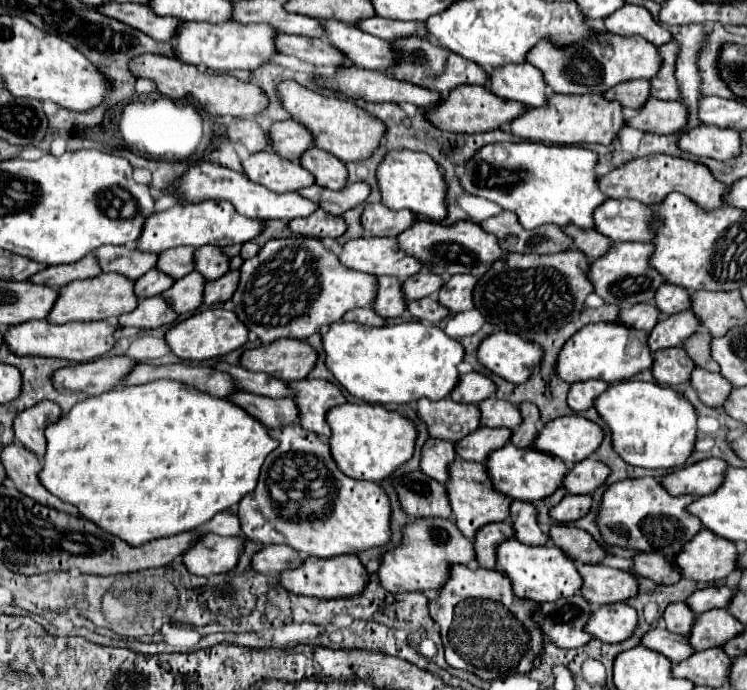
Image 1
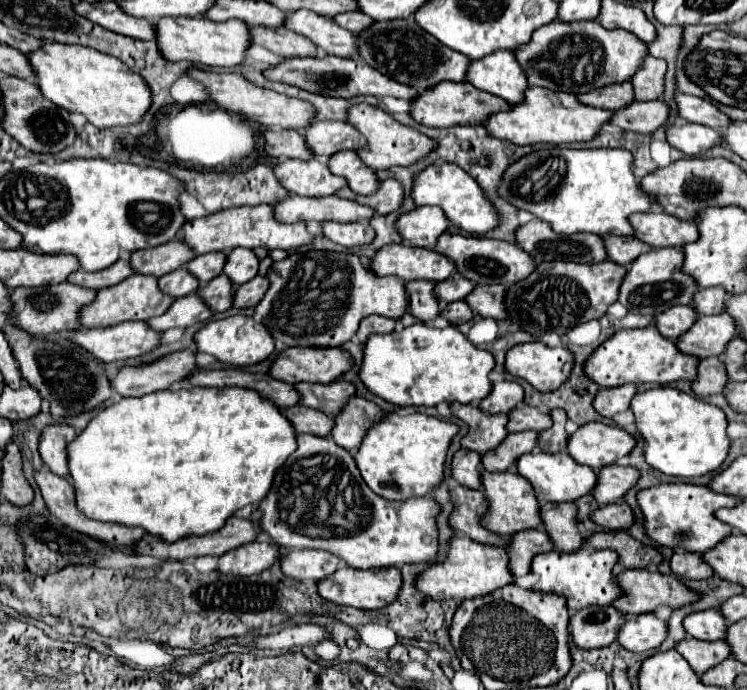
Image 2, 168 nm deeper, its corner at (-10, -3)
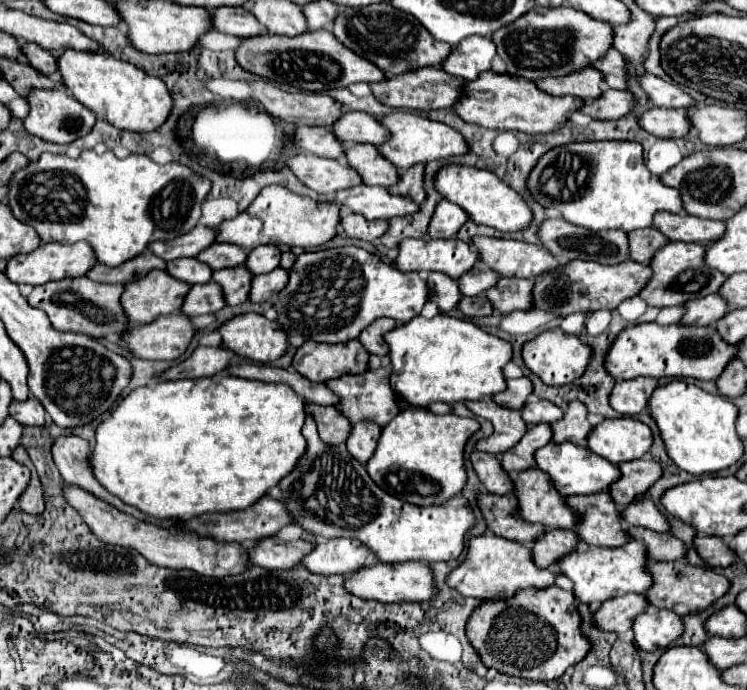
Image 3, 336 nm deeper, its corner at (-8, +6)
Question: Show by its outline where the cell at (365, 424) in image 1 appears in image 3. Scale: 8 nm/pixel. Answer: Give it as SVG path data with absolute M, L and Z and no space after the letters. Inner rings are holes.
M420 407L400 411L380 433L378 447L366 469L372 481L390 495L414 505L440 505L460 493L466 483L462 451L466 439L478 431L476 419L434 415Z

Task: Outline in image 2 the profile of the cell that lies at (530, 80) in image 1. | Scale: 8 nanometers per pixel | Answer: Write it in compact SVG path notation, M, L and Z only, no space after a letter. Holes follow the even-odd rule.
M496 50L486 58L470 60L466 82L506 100L508 104L522 102L524 90L528 88L526 74L522 74L522 68L514 62L514 54L508 50Z

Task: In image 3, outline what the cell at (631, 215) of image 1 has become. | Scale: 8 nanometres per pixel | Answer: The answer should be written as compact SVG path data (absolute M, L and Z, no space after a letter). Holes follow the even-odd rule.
M656 213L654 229L664 233L670 241L684 241L684 243L706 243L716 241L724 233L722 221L708 221L692 215L678 215L678 213Z

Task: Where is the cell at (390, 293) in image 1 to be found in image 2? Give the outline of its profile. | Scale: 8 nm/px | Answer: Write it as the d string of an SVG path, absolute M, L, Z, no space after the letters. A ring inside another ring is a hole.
M414 280L406 284L410 292L410 314L422 322L434 320L440 314L440 302L434 292L436 284L438 282L430 280Z

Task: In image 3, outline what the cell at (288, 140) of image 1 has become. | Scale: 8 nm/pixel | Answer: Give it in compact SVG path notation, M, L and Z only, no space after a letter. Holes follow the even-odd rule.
M358 111L342 113L342 117L336 119L336 125L332 125L332 133L336 133L336 139L344 147L358 143L382 145L384 141L388 141L388 131L372 115Z

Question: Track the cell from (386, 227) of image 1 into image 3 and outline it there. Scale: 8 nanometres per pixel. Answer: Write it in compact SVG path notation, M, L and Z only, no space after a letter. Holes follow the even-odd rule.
M442 199L432 213L426 237L428 239L450 239L464 225L466 219L468 215L458 205Z

